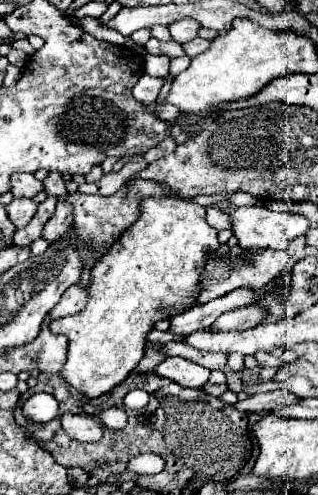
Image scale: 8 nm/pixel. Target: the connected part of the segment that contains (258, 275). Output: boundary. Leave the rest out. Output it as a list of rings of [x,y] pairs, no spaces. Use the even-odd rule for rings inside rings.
[[[240,246],[230,248],[230,256],[226,258],[216,258],[210,260],[206,264],[206,272],[204,272],[204,292],[200,292],[200,298],[196,300],[196,304],[204,304],[210,302],[214,298],[220,298],[236,288],[242,286],[252,286],[252,288],[260,288],[264,284],[268,284],[276,274],[280,274],[280,270],[284,270],[288,262],[288,252],[278,252],[278,250],[244,250]]]

